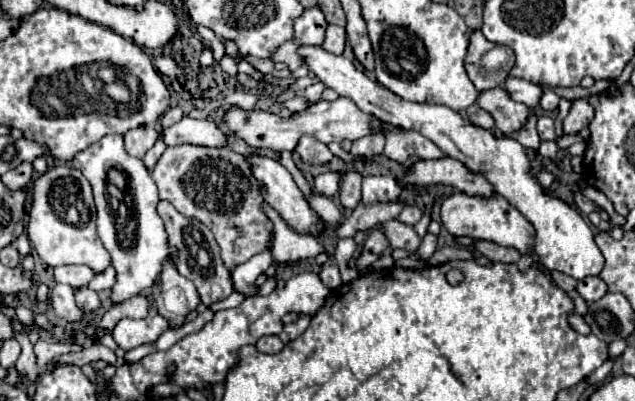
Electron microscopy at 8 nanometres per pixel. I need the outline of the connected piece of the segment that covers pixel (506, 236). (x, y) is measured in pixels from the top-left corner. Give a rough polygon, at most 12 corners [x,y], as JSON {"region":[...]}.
{"region":[[453,193],[441,223],[519,253],[533,253],[535,227],[499,193]]}

